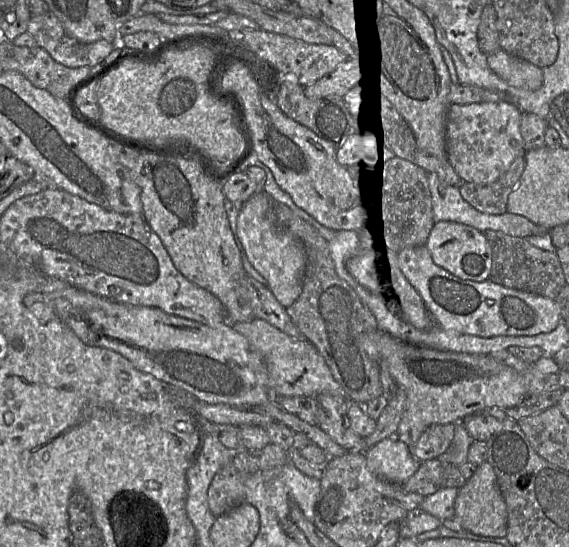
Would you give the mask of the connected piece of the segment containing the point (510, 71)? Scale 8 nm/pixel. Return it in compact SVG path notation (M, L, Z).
M498 50L487 55L489 68L509 85L537 90L543 83L543 71L538 66L509 53Z

